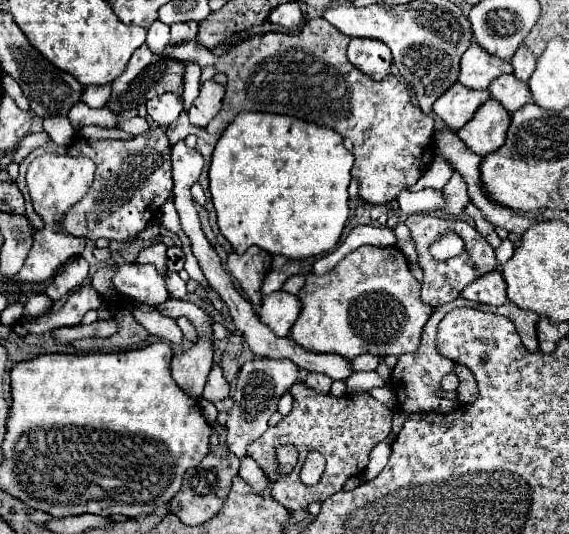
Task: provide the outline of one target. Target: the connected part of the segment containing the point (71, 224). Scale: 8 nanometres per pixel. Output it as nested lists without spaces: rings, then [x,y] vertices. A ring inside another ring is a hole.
[[[155,127],[149,133],[139,135],[135,139],[127,139],[127,141],[107,139],[107,141],[87,143],[83,139],[81,141],[75,139],[67,147],[59,147],[57,143],[43,145],[43,147],[31,151],[21,161],[21,171],[19,171],[19,179],[17,179],[17,185],[19,185],[21,193],[25,195],[25,205],[27,205],[25,215],[31,221],[31,225],[37,227],[37,229],[43,229],[45,223],[43,223],[41,215],[37,215],[35,209],[33,209],[33,201],[27,193],[25,171],[27,171],[29,163],[33,161],[33,157],[39,157],[43,153],[87,155],[87,157],[91,157],[91,161],[97,167],[95,181],[93,181],[89,193],[75,205],[75,209],[71,209],[71,213],[65,215],[65,221],[61,225],[67,233],[73,233],[77,237],[85,237],[85,239],[93,239],[93,241],[99,239],[99,237],[107,237],[107,239],[115,239],[115,241],[135,239],[137,233],[155,215],[155,209],[163,207],[163,203],[167,201],[167,197],[171,195],[171,189],[173,189],[169,141],[167,141],[167,135],[161,127]]]

